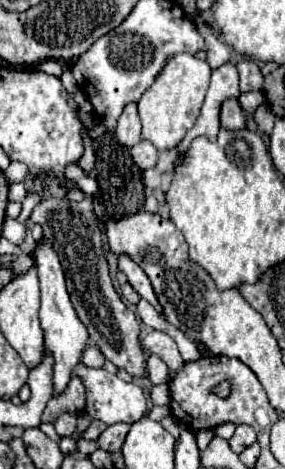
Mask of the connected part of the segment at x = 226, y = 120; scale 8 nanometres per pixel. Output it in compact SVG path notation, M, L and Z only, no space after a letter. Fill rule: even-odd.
M226 98L220 106L220 124L226 130L244 128L244 114L240 108L238 98Z

